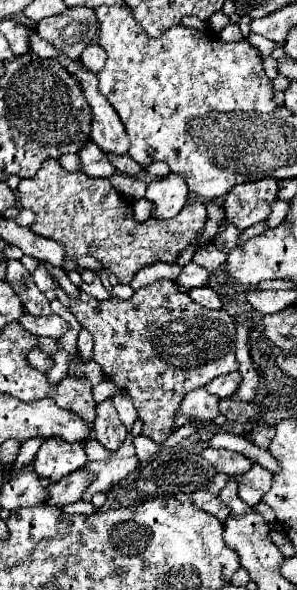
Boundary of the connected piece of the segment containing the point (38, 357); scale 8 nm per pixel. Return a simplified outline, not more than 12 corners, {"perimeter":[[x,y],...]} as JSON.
{"perimeter":[[31,350],[27,360],[37,370],[51,370],[51,358]]}

